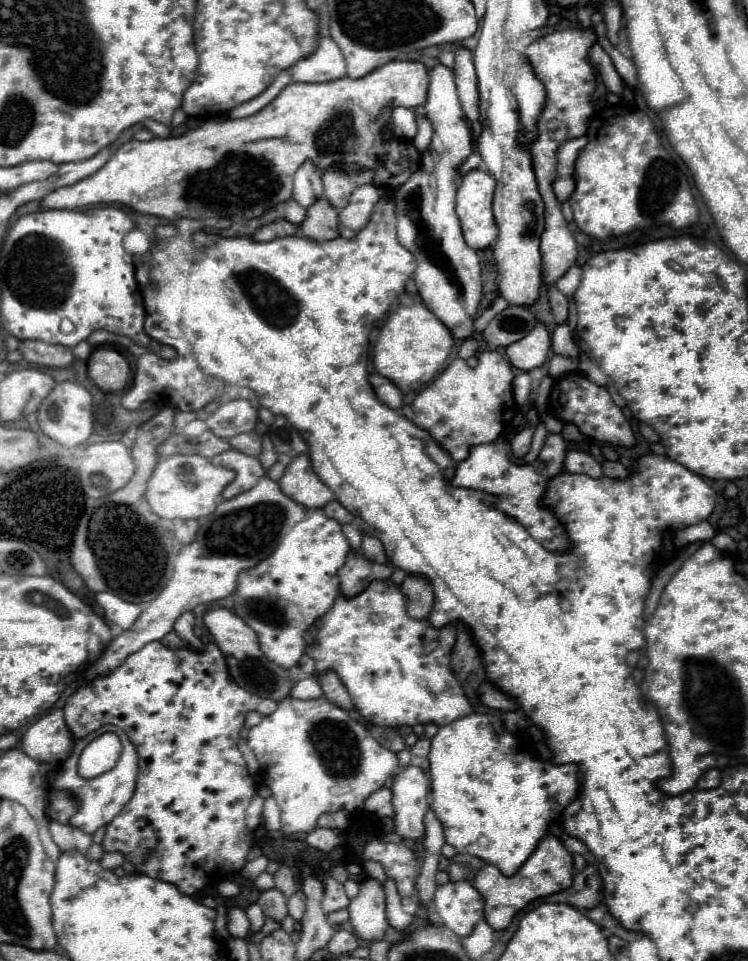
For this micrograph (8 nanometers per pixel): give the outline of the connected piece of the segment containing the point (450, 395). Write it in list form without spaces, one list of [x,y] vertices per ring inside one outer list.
[[[486,350],[478,354],[478,366],[470,368],[462,358],[454,358],[442,374],[428,384],[412,402],[414,424],[440,444],[454,462],[460,462],[468,454],[468,442],[486,444],[498,438],[508,420],[514,416],[512,398],[514,372],[502,350]]]

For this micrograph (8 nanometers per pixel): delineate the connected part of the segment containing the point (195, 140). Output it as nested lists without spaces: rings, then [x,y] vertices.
[[[388,62],[378,70],[372,70],[364,78],[340,78],[322,84],[292,82],[258,114],[240,120],[208,120],[198,128],[186,132],[180,138],[152,138],[148,142],[130,140],[122,144],[116,154],[90,178],[76,182],[72,186],[58,188],[46,198],[42,198],[42,208],[82,208],[92,204],[124,204],[136,212],[152,214],[166,220],[186,218],[212,218],[212,216],[242,216],[258,218],[268,208],[290,200],[292,196],[292,176],[304,160],[312,160],[320,170],[332,164],[346,166],[350,170],[374,168],[376,186],[396,188],[404,184],[412,174],[412,160],[418,160],[418,150],[404,140],[382,140],[380,130],[392,129],[392,108],[406,106],[418,108],[426,102],[428,92],[428,70],[420,62]]]

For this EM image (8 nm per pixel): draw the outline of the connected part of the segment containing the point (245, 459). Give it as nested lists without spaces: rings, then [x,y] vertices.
[[[230,448],[230,450],[226,450],[226,452],[218,454],[218,456],[214,456],[210,462],[216,464],[216,466],[222,466],[222,468],[228,468],[228,470],[236,472],[236,478],[232,480],[232,484],[228,484],[224,488],[224,492],[222,492],[224,500],[234,498],[234,496],[238,496],[238,494],[254,488],[256,482],[266,474],[266,470],[262,468],[262,464],[260,464],[258,458],[242,454],[238,450],[234,450],[234,448]]]

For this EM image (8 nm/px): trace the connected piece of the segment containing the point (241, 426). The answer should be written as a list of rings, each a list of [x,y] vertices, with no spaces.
[[[228,400],[222,402],[206,420],[208,428],[220,438],[232,438],[242,432],[254,430],[258,422],[258,412],[248,400]]]

